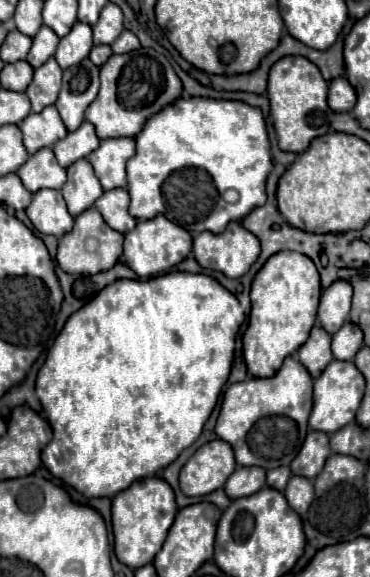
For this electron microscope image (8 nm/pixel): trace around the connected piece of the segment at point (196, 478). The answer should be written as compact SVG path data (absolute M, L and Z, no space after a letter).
M213 439L197 449L185 463L179 475L179 485L187 497L203 497L221 489L233 471L235 457L231 445L221 439Z

